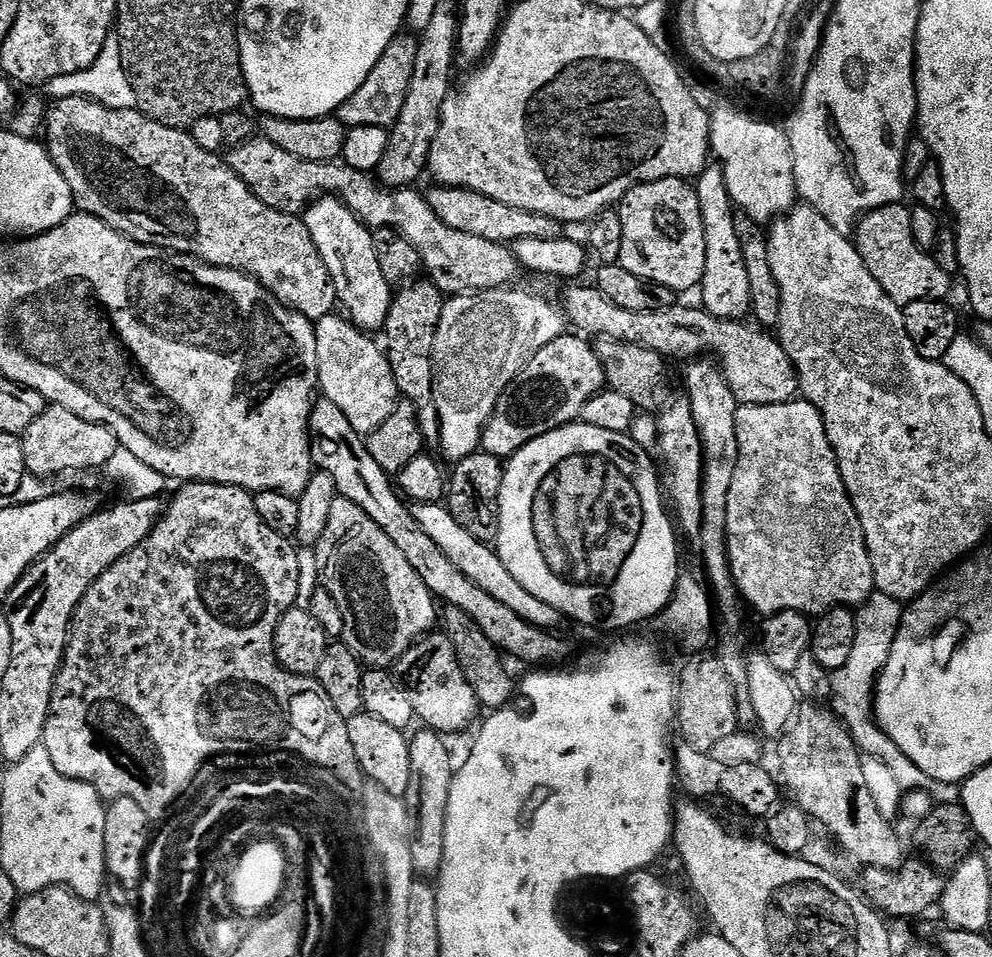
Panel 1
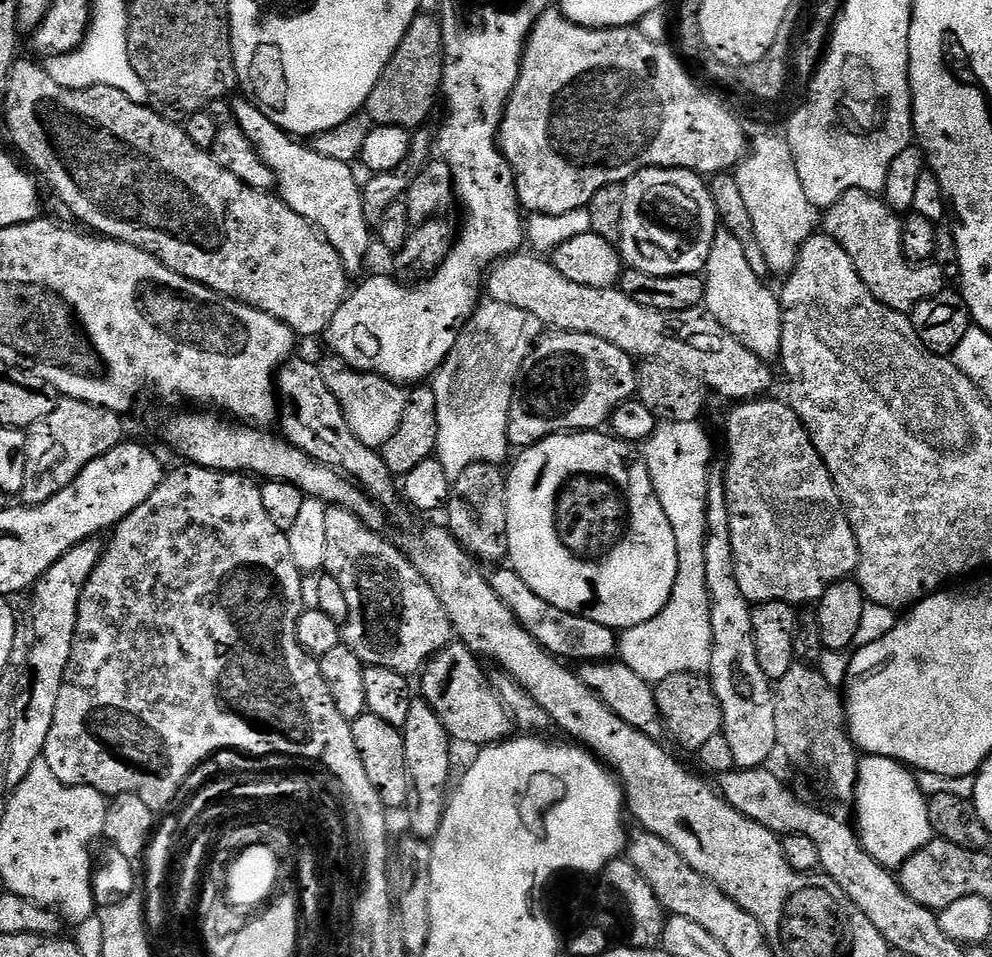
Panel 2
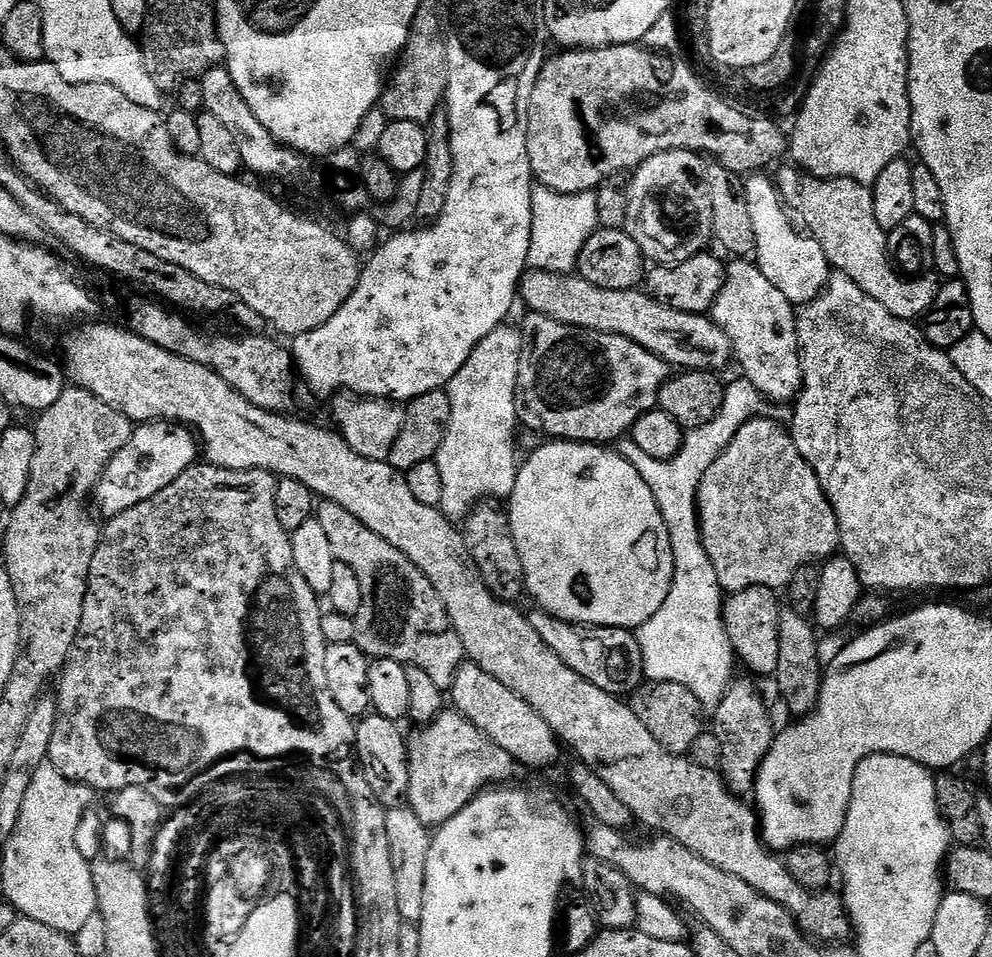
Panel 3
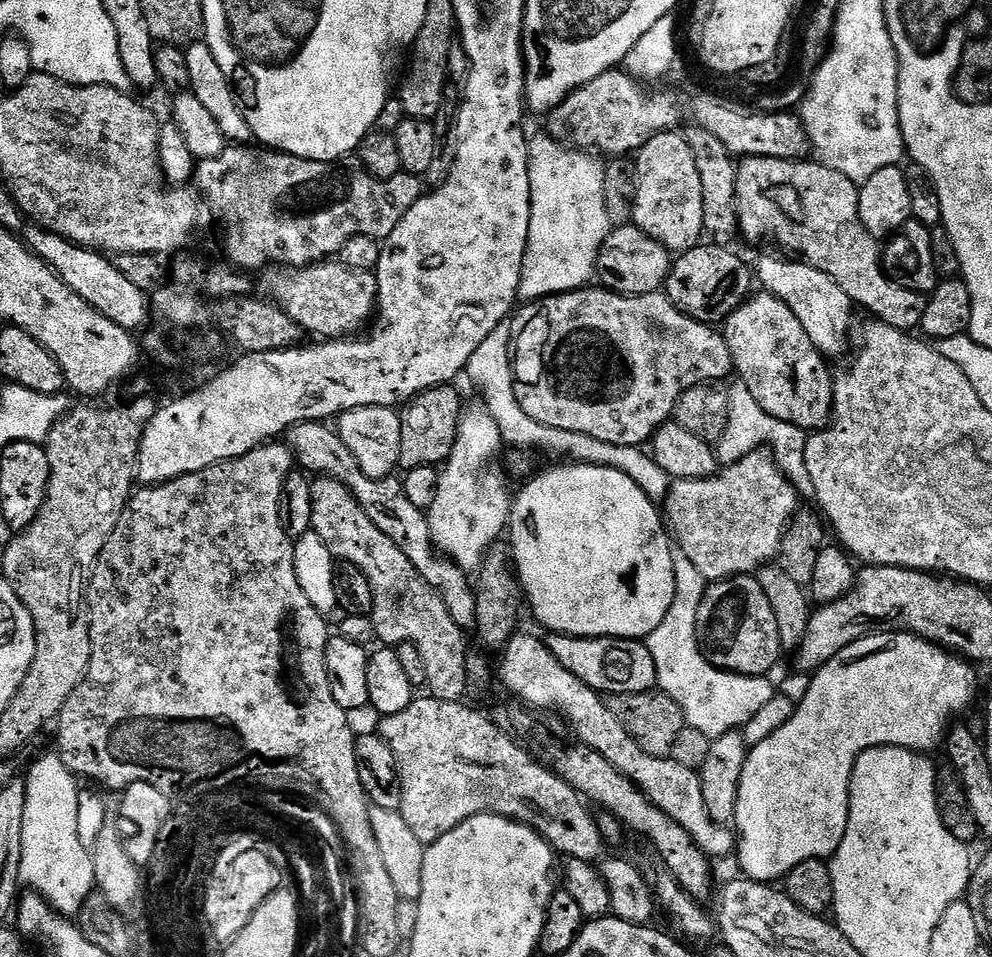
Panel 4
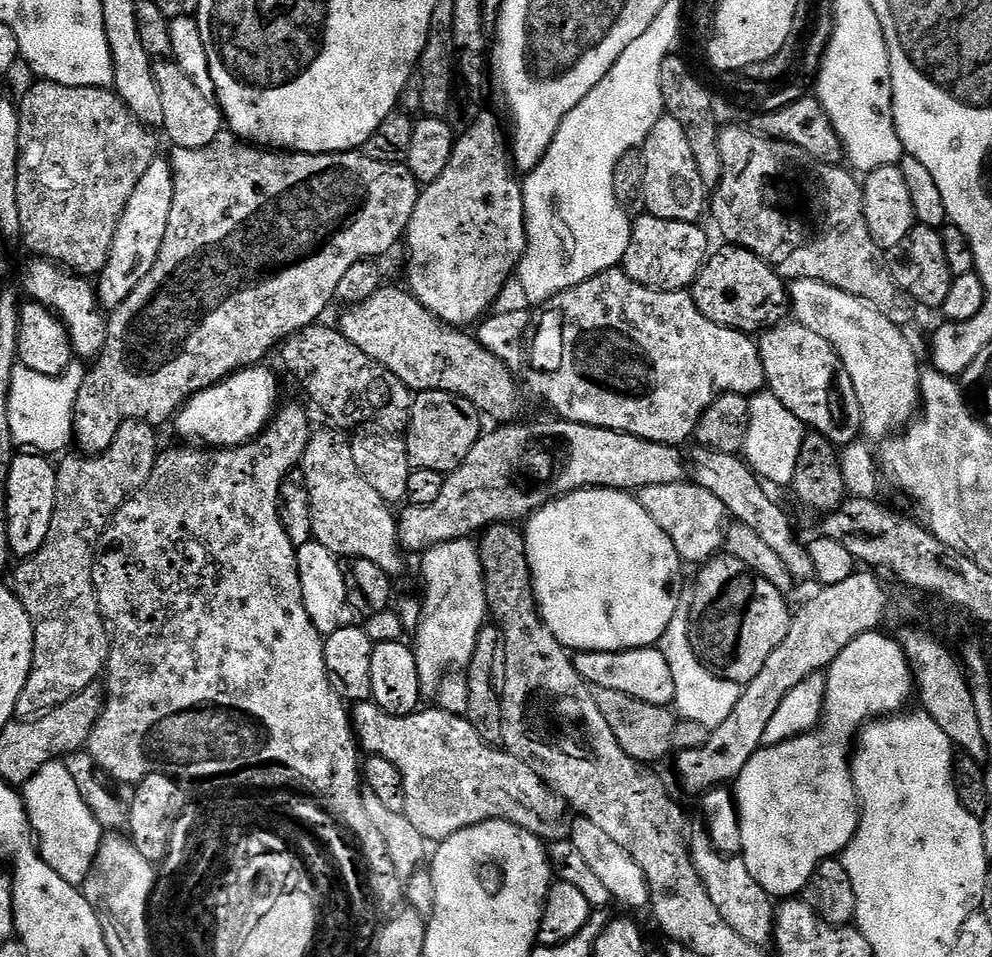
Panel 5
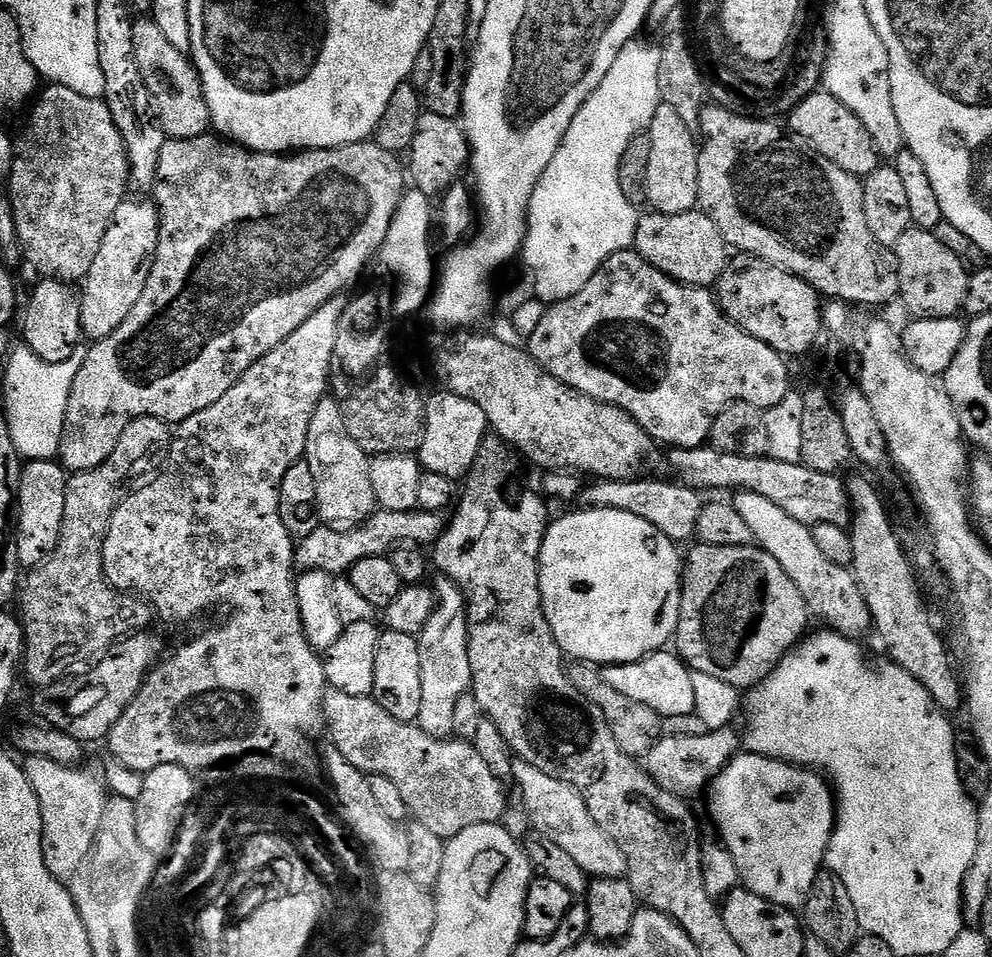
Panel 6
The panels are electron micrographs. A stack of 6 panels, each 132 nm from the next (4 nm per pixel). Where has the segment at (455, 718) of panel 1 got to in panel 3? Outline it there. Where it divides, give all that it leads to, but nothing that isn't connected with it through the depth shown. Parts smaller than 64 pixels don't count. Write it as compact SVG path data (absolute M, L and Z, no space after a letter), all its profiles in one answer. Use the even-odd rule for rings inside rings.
M465 662L460 665L458 674L454 678L450 689L450 704L455 711L461 712L482 734L488 736L490 742L502 746L506 754L510 754L516 759L517 765L528 768L548 768L560 756L562 745L554 730L514 690L509 690L507 686L502 686L498 678L490 678L486 670L482 670L478 665Z

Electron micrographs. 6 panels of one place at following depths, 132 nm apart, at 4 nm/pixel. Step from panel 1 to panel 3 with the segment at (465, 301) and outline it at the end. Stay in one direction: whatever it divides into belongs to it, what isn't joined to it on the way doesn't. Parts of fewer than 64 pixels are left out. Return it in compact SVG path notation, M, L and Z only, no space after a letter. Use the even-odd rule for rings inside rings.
M501 326L486 334L446 389L450 398L450 422L435 462L442 473L439 509L453 522L463 522L480 501L500 502L511 497L514 490L518 471L516 383L524 341L519 327L508 327Z

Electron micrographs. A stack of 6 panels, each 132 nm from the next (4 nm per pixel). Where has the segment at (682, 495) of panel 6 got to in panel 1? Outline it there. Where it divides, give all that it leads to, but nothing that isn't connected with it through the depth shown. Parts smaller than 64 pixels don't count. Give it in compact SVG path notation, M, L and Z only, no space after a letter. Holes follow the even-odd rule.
M803 398L788 401L787 404L771 404L758 406L746 404L740 407L736 415L738 426L738 467L734 470L734 483L730 485L730 502L726 505L726 530L728 531L728 553L732 573L740 595L749 605L752 604L761 612L761 617L773 616L782 610L803 612L809 618L819 618L831 608L850 608L867 602L876 591L874 582L874 566L870 562L870 554L866 550L866 538L862 534L862 522L858 522L858 514L854 510L852 500L848 497L846 486L842 482L842 474L838 466L838 458L834 454L834 446L830 446L830 438L826 434L826 426L822 422L822 414Z

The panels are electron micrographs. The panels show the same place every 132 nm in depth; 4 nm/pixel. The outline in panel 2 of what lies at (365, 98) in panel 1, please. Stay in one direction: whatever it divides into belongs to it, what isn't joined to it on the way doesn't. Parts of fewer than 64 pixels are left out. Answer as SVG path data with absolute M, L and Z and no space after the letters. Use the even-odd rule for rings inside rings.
M421 14L410 22L410 30L406 30L406 38L394 50L394 58L382 70L382 78L378 78L378 86L370 90L366 110L370 114L373 125L376 126L398 126L409 130L420 130L432 114L432 110L438 106L438 97L442 92L444 82L444 39L440 29L440 21L435 15Z

